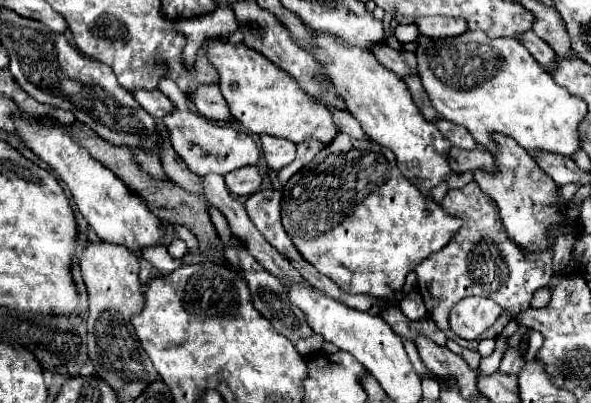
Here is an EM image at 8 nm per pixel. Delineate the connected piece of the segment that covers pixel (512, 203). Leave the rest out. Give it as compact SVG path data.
M493 134L493 142L497 142L495 156L495 172L487 170L475 170L475 182L481 186L481 190L491 196L499 206L501 222L509 234L509 238L525 248L525 250L545 250L549 248L549 238L545 238L545 232L553 222L561 220L559 200L555 196L557 184L543 174L543 170L533 162L533 158L527 154L525 148L517 146L517 142L503 134Z

